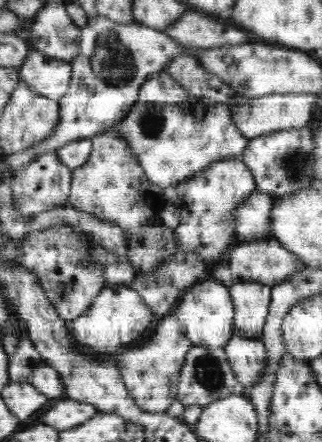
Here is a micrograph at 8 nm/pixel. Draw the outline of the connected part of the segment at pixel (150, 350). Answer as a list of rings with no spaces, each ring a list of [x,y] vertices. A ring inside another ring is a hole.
[[[172,314],[168,320],[162,320],[162,328],[142,346],[130,348],[116,356],[115,365],[121,372],[125,387],[134,402],[146,412],[165,412],[177,399],[177,386],[186,353],[192,344],[182,332],[179,322]],[[168,320],[170,324],[168,324]]]

